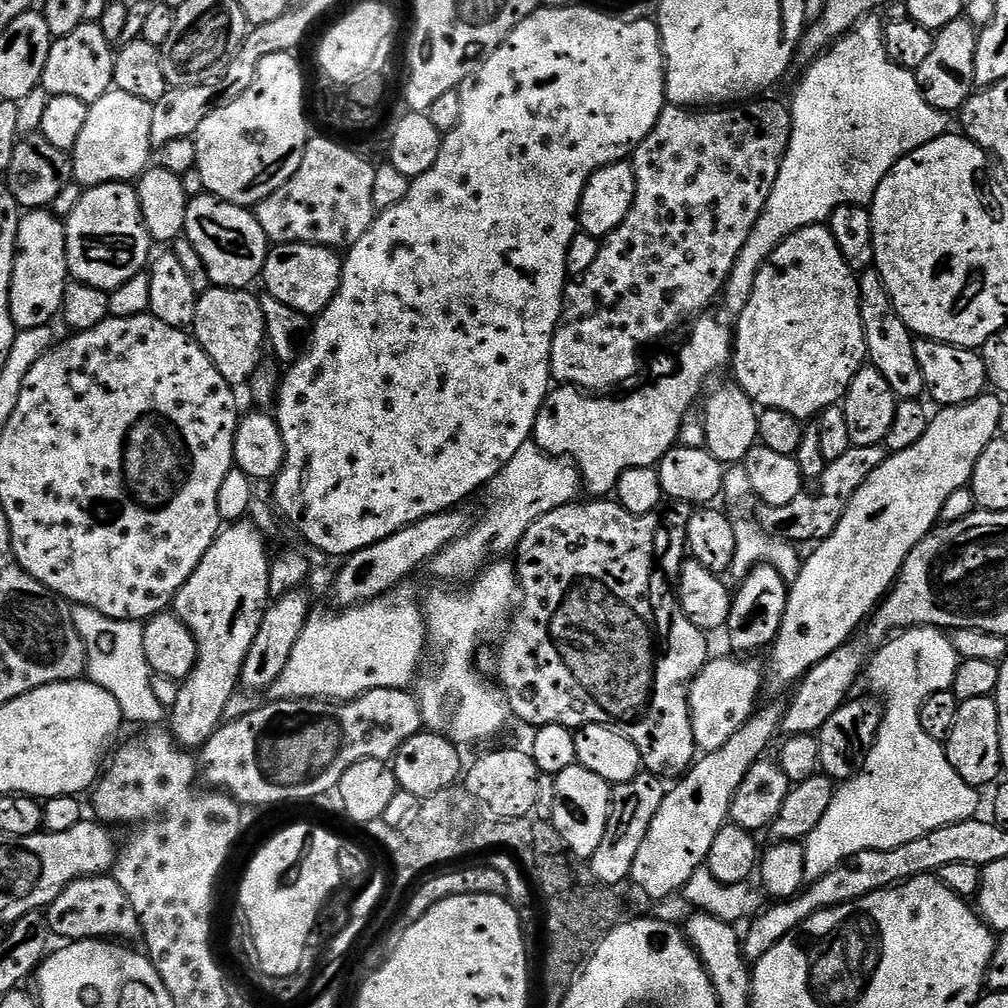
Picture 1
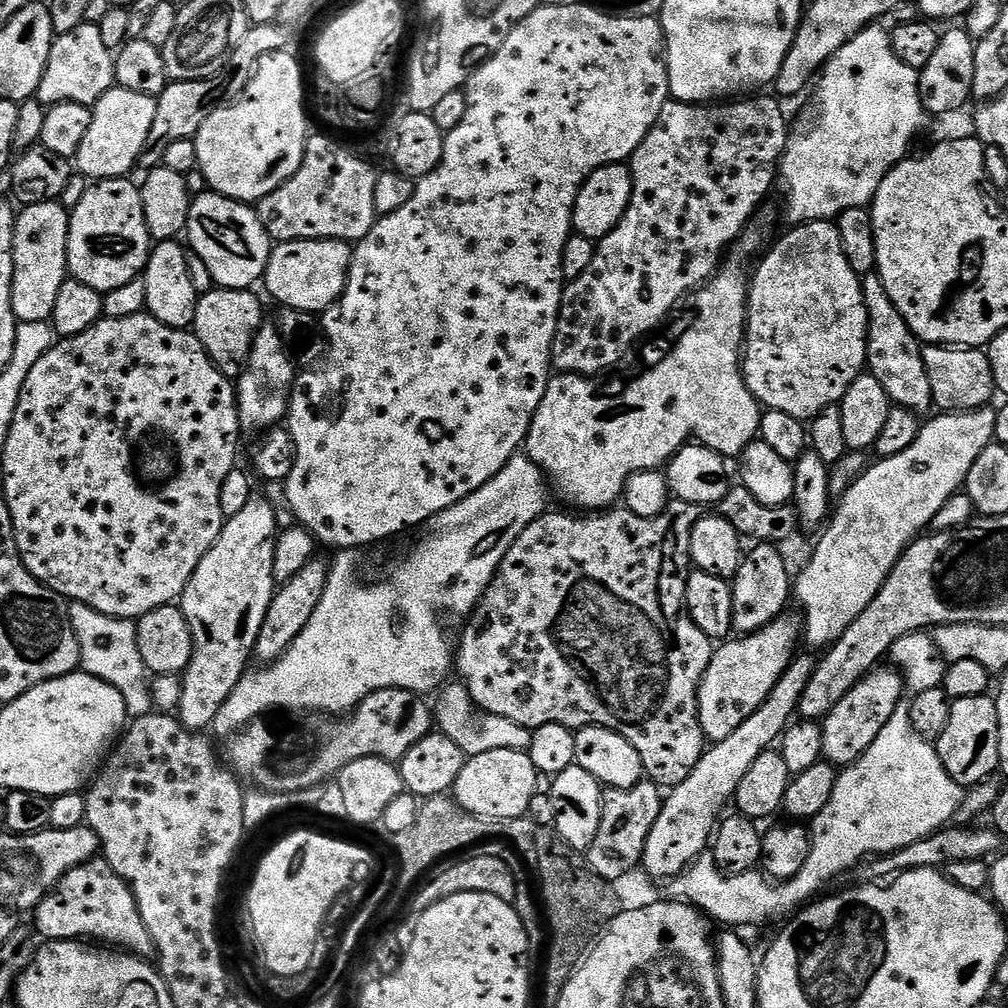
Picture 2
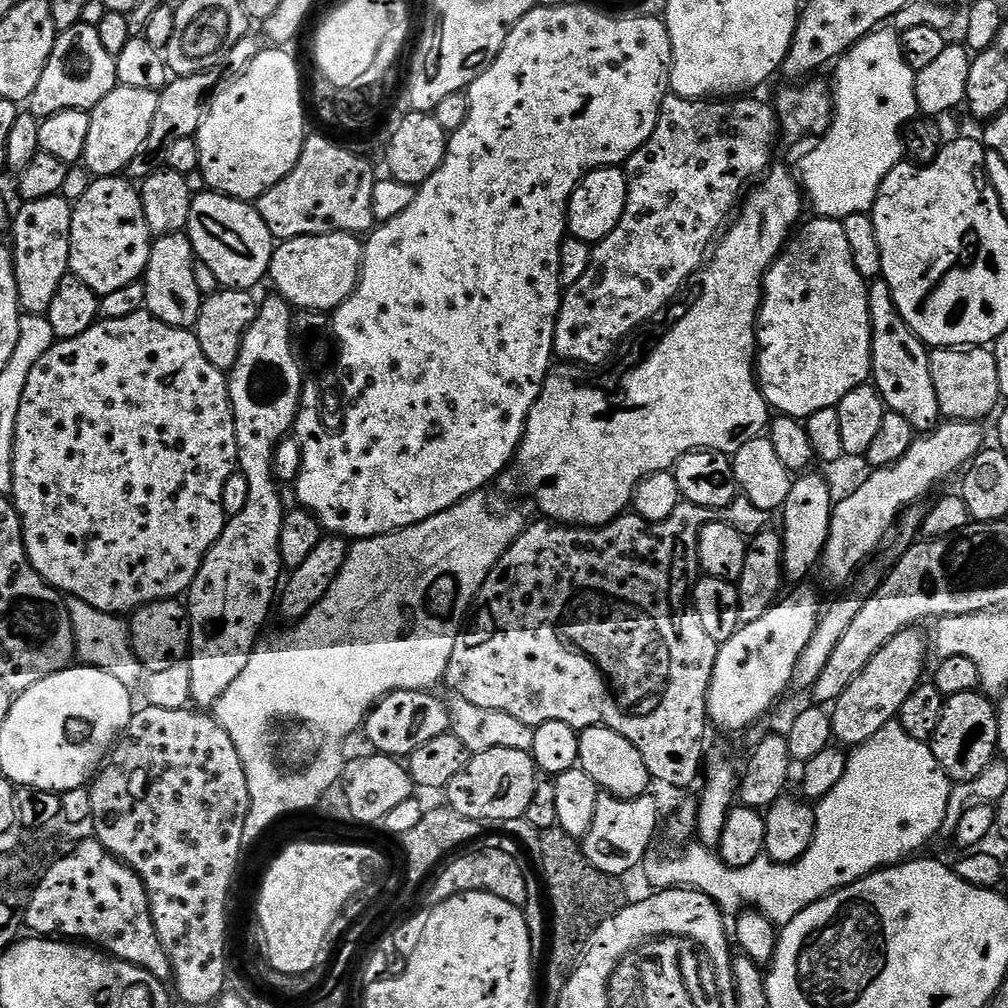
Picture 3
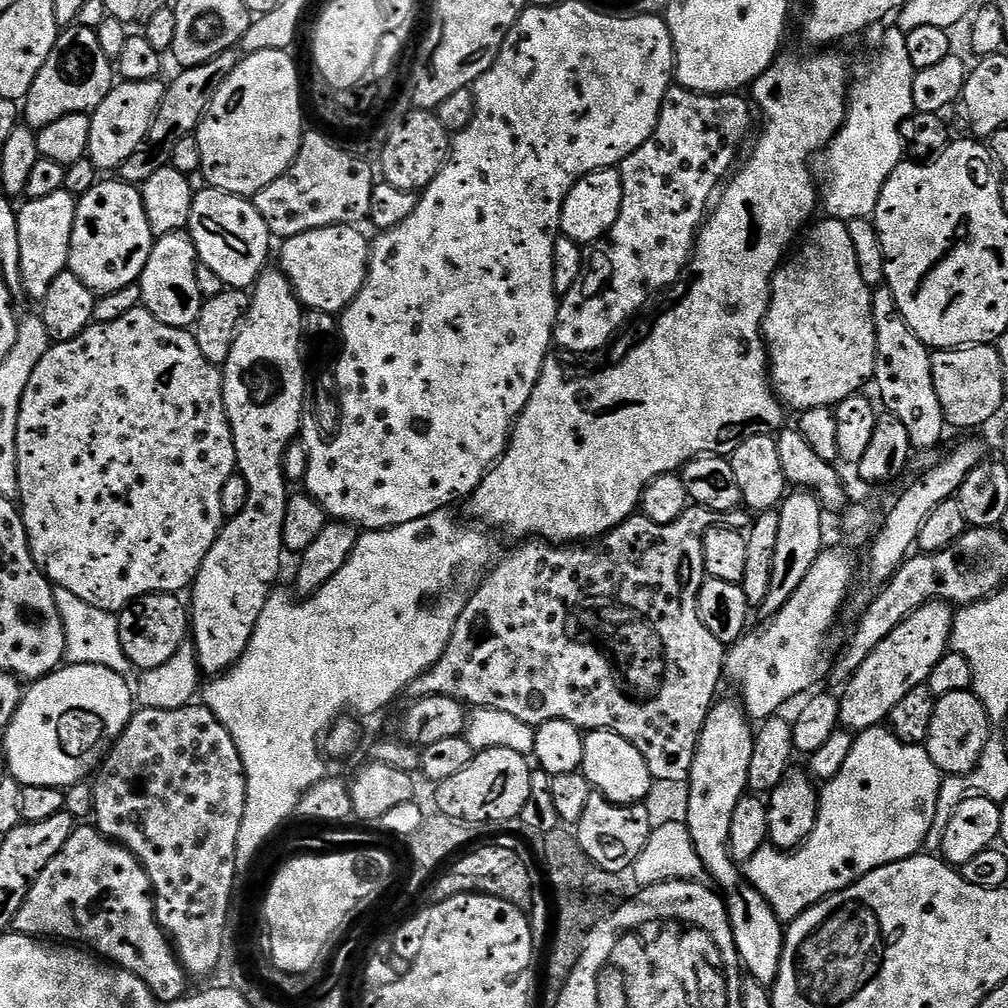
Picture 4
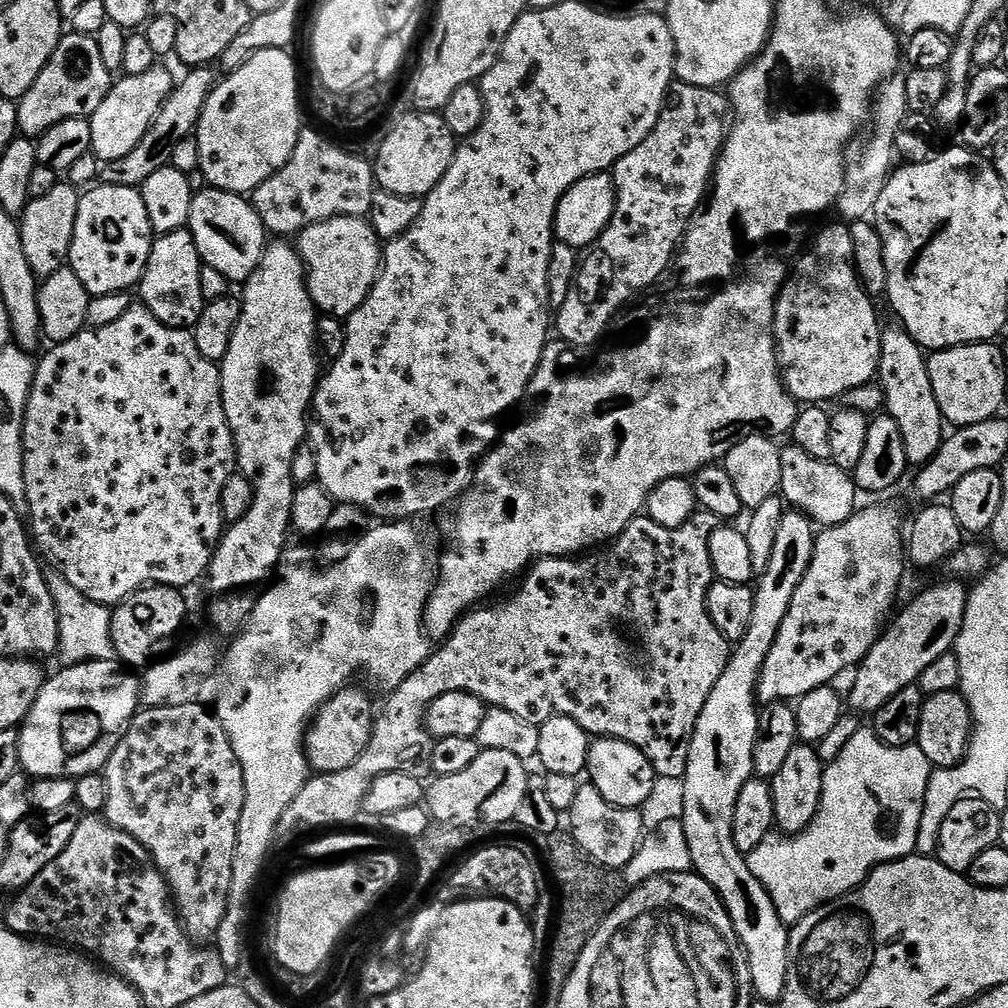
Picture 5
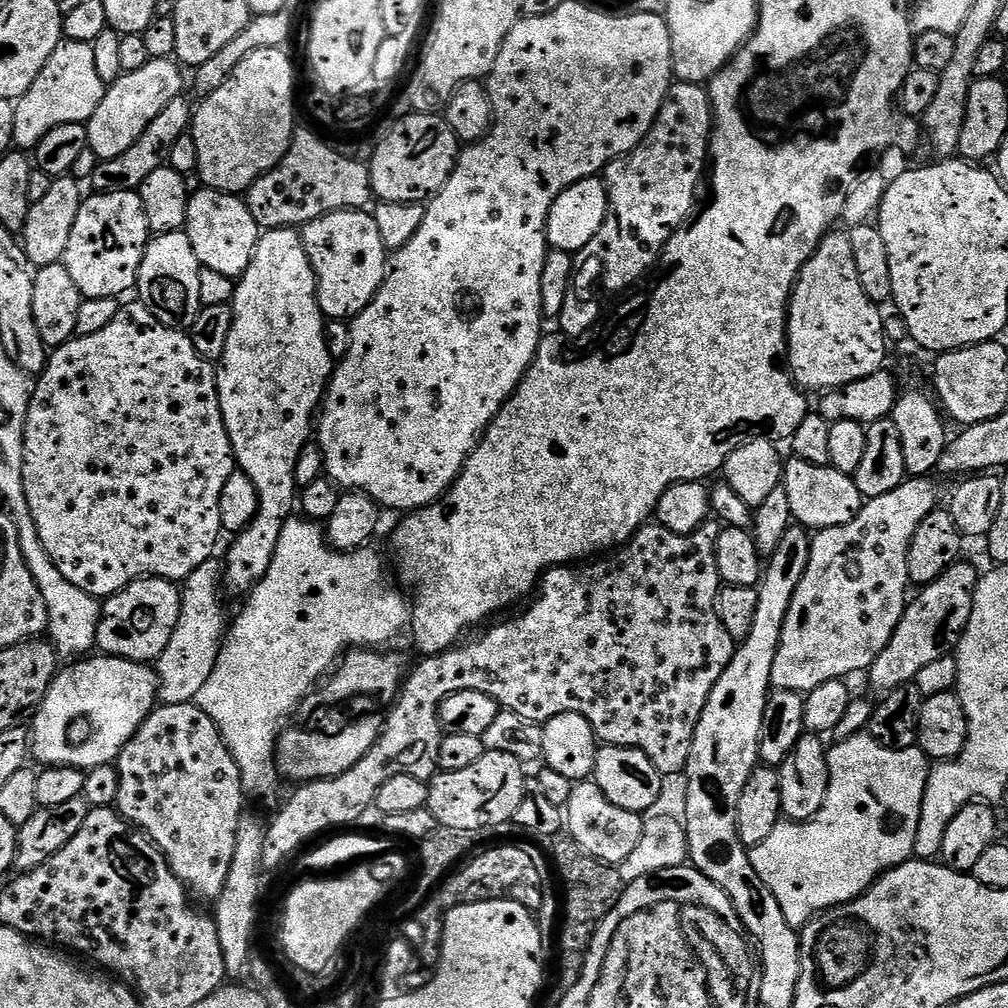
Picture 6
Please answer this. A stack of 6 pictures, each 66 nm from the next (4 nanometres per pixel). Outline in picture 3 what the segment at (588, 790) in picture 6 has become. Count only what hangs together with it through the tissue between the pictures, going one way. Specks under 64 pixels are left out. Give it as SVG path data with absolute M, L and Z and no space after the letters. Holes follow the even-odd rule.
M601 794L598 806L594 806L594 822L590 822L590 830L582 838L586 858L608 876L624 878L627 872L635 868L637 871L643 865L660 821L662 824L661 812L650 794L633 800L620 800L616 796Z

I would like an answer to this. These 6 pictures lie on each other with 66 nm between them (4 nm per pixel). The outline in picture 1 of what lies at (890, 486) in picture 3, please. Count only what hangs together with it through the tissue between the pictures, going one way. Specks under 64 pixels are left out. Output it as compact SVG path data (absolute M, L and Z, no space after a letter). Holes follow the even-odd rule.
M985 394L953 408L941 407L937 411L940 413L937 416L935 413L929 419L926 434L922 434L922 438L918 438L918 442L914 442L914 446L910 446L910 450L891 453L888 459L882 462L882 466L878 466L878 470L874 470L874 474L870 474L870 478L866 478L866 482L862 482L860 489L850 498L850 506L846 506L846 514L842 514L842 522L838 522L834 534L830 534L830 538L819 541L811 549L813 552L806 556L806 559L801 563L800 573L798 573L795 580L791 581L788 589L788 601L786 602L786 614L782 614L782 626L778 630L776 641L770 646L772 661L769 662L768 668L766 664L767 691L768 688L772 692L780 692L783 688L788 687L788 689L791 689L818 662L822 662L827 656L834 654L834 650L838 650L843 644L849 643L855 637L852 635L855 634L856 627L860 623L863 625L871 617L877 605L891 592L892 586L896 582L896 577L900 575L902 566L906 562L908 555L914 550L914 546L918 546L918 542L922 542L922 538L926 538L928 533L937 527L946 498L950 498L950 494L954 494L954 490L962 490L971 485L972 475L974 474L974 462L978 462L978 454L982 454L982 450L986 450L986 446L990 446L990 442L997 439L1000 432L1000 419L1006 411L1005 405L1000 405L999 399L1001 400L999 395Z

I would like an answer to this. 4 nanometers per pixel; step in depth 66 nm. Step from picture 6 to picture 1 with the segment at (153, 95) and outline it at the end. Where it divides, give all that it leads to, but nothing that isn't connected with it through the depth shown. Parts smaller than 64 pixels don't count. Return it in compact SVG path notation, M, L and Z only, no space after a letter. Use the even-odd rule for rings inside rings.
M110 90L102 98L95 100L86 114L86 126L82 126L82 134L78 134L78 142L70 152L75 183L90 189L100 184L132 182L143 176L150 164L148 159L151 156L153 159L154 156L150 142L150 121L153 118L152 104L142 98L134 98L134 94Z

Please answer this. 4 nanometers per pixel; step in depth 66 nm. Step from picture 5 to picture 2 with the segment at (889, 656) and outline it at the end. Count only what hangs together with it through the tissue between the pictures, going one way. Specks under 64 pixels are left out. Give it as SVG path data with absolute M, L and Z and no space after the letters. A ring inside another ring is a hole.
M877 667L861 678L852 687L850 694L846 694L846 698L842 698L842 702L838 702L838 706L834 706L834 710L830 710L824 717L822 750L825 761L835 766L847 766L858 762L858 758L862 758L862 754L866 754L866 750L870 750L874 738L878 738L878 734L882 734L882 726L886 726L886 722L890 722L894 710L901 707L903 700L900 699L906 696L903 675L895 667L884 667Z

